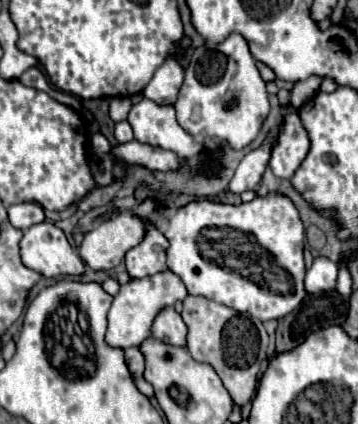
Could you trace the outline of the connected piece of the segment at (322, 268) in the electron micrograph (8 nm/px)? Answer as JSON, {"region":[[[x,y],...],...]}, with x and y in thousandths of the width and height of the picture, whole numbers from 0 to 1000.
{"region":[[[891,604],[874,613],[874,627],[858,637],[852,651],[852,675],[863,675],[863,693],[902,689],[902,684],[930,684],[941,660],[941,623],[925,618],[908,604]]]}

